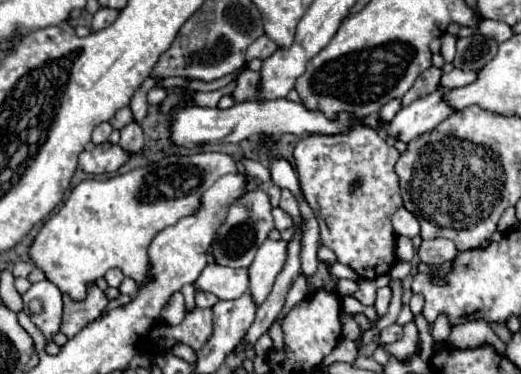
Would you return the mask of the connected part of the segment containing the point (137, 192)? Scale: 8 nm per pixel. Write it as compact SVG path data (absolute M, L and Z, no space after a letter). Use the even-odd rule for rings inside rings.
M197 153L197 155L171 155L159 163L147 167L131 169L129 173L117 175L113 179L81 181L67 201L55 211L39 229L37 237L29 245L31 263L45 273L47 281L55 281L63 295L69 295L73 301L83 301L87 297L89 285L95 285L109 269L121 269L125 277L133 277L137 283L145 281L149 271L147 247L151 239L165 227L175 225L181 217L191 215L199 207L199 197L225 173L237 173L233 157L225 153Z

